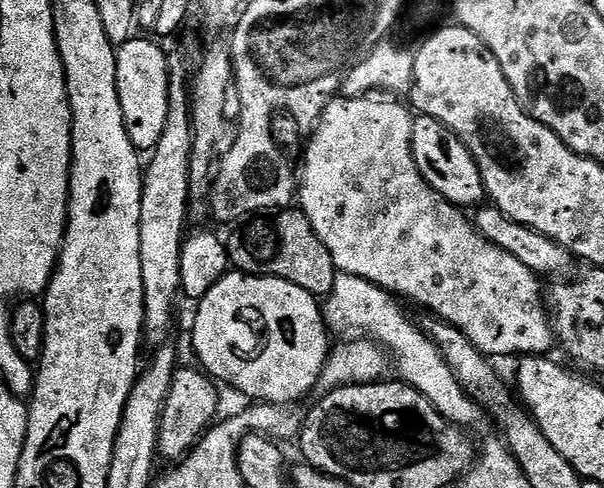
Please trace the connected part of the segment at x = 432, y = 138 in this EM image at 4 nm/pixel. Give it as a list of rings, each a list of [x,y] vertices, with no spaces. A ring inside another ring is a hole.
[[[421,115],[413,119],[412,153],[422,178],[431,188],[438,190],[442,198],[461,210],[472,210],[485,203],[486,193],[478,162],[470,154],[468,147],[442,122]]]

